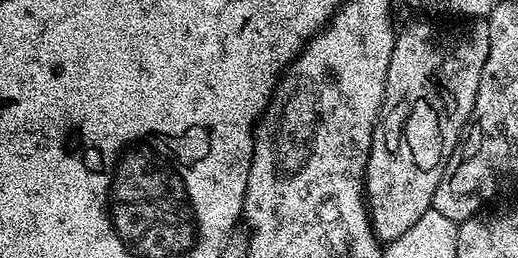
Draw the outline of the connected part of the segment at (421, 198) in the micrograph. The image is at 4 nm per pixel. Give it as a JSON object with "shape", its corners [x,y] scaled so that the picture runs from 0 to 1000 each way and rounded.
{"shape":[[[805,78],[799,93],[786,97],[776,124],[772,112],[764,128],[755,194],[755,256],[747,256],[747,318],[743,322],[736,430],[728,457],[728,484],[720,496],[720,547],[705,663],[705,787],[712,795],[712,853],[720,864],[722,907],[737,938],[757,938],[778,907],[786,907],[786,891],[793,891],[793,876],[801,876],[801,860],[809,860],[809,845],[817,845],[820,818],[834,806],[840,721],[847,721],[847,690],[855,690],[859,636],[882,574],[882,550],[892,539],[898,484],[903,481],[905,453],[913,446],[917,364],[925,364],[925,302],[932,302],[932,240],[940,240],[940,194],[944,190],[942,89],[921,85],[915,93],[921,97],[900,140],[849,140],[820,78]]]}

